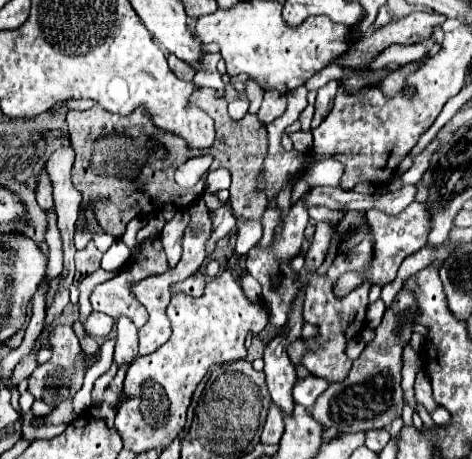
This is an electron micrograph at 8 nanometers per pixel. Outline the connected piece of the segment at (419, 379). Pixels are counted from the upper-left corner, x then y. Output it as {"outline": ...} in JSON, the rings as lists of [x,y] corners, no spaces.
{"outline":[[[420,370],[418,374],[416,374],[416,382],[414,382],[414,394],[416,394],[416,400],[428,410],[428,412],[432,412],[432,410],[436,410],[438,408],[438,404],[436,404],[436,400],[432,398],[432,388],[430,388],[430,378],[426,376],[426,372],[424,370]]]}

